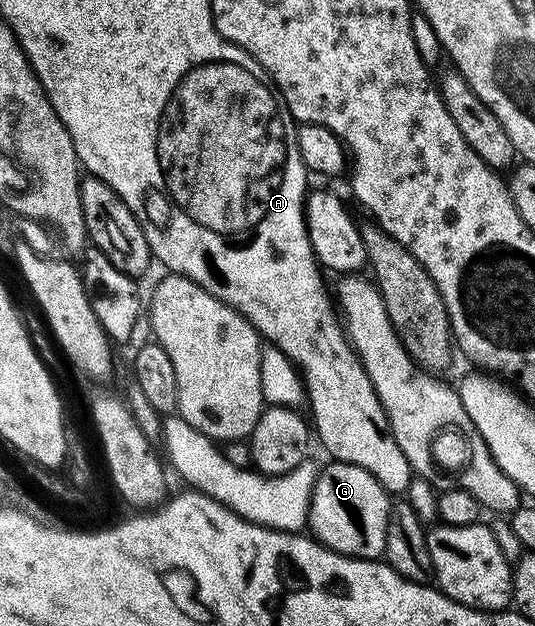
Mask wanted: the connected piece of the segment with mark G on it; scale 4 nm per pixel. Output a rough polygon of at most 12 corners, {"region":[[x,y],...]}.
{"region":[[319,468],[307,526],[339,555],[379,560],[389,492],[364,468]]}

